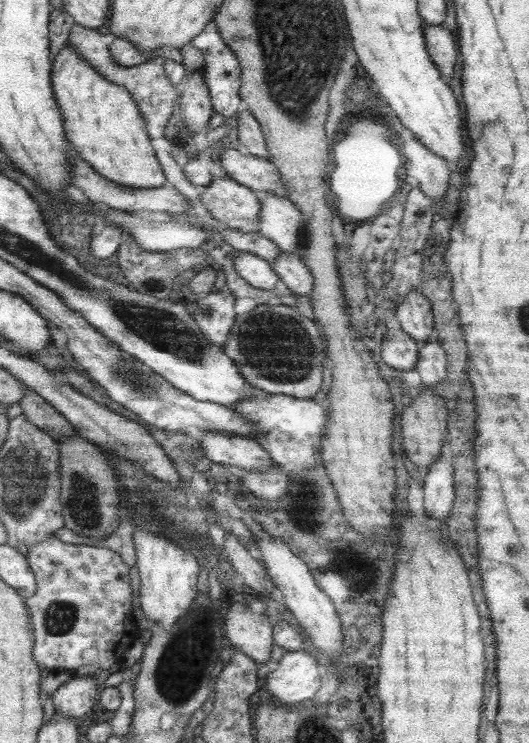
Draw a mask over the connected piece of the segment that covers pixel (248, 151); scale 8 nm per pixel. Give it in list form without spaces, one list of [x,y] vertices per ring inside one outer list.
[[[249,113],[236,115],[236,141],[237,152],[244,155],[253,155],[259,158],[267,158],[265,139],[262,137],[260,124]]]

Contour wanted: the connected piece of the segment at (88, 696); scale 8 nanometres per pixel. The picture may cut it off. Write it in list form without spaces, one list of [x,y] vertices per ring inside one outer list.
[[[73,675],[50,695],[54,712],[71,719],[83,716],[97,703],[100,689],[91,677]]]

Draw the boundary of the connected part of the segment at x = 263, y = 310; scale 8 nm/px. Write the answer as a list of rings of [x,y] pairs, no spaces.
[[[257,306],[251,314],[236,315],[228,339],[222,346],[245,383],[253,389],[307,399],[321,388],[326,361],[318,325],[299,315],[293,307]]]

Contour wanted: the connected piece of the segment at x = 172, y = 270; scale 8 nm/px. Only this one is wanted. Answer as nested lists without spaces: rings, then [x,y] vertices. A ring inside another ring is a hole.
[[[124,236],[117,251],[118,268],[122,276],[127,280],[129,290],[136,290],[141,294],[157,297],[161,300],[168,300],[171,293],[172,281],[189,268],[204,266],[205,250],[203,245],[195,249],[181,248],[169,252],[145,252],[131,240],[131,237]]]

